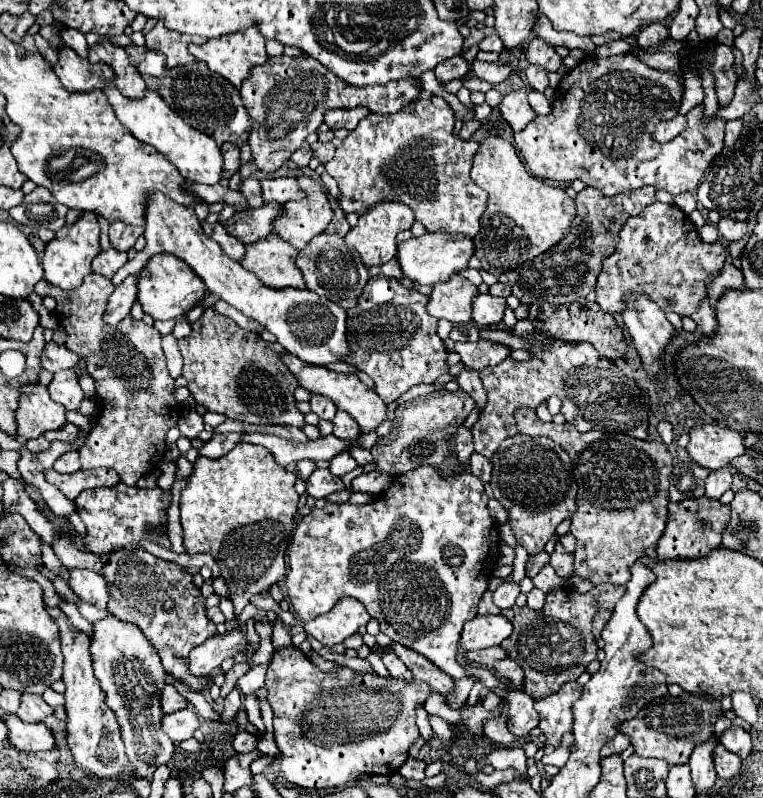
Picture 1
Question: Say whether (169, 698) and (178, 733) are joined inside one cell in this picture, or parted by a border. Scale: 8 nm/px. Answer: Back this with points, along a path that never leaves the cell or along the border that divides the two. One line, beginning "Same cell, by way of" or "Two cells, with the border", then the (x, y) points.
Two cells, with the border (165, 714), (176, 713), (176, 711), (181, 711), (182, 709), (187, 709), (190, 707)

